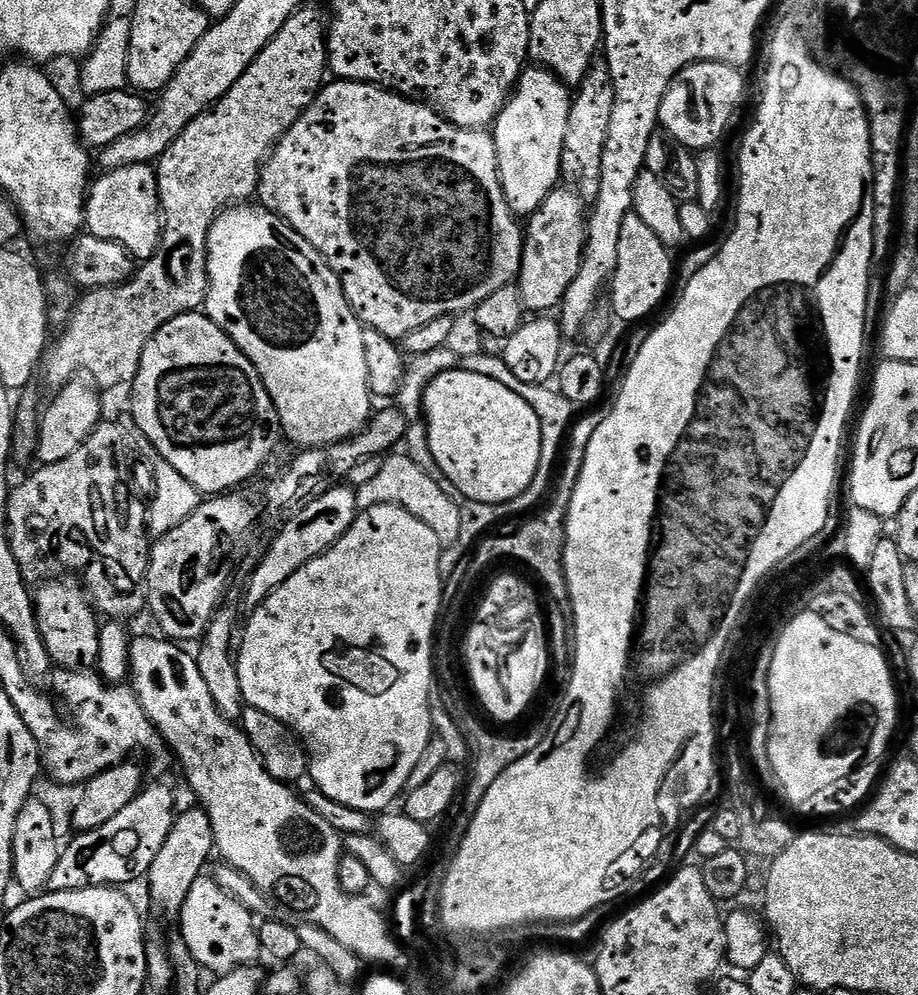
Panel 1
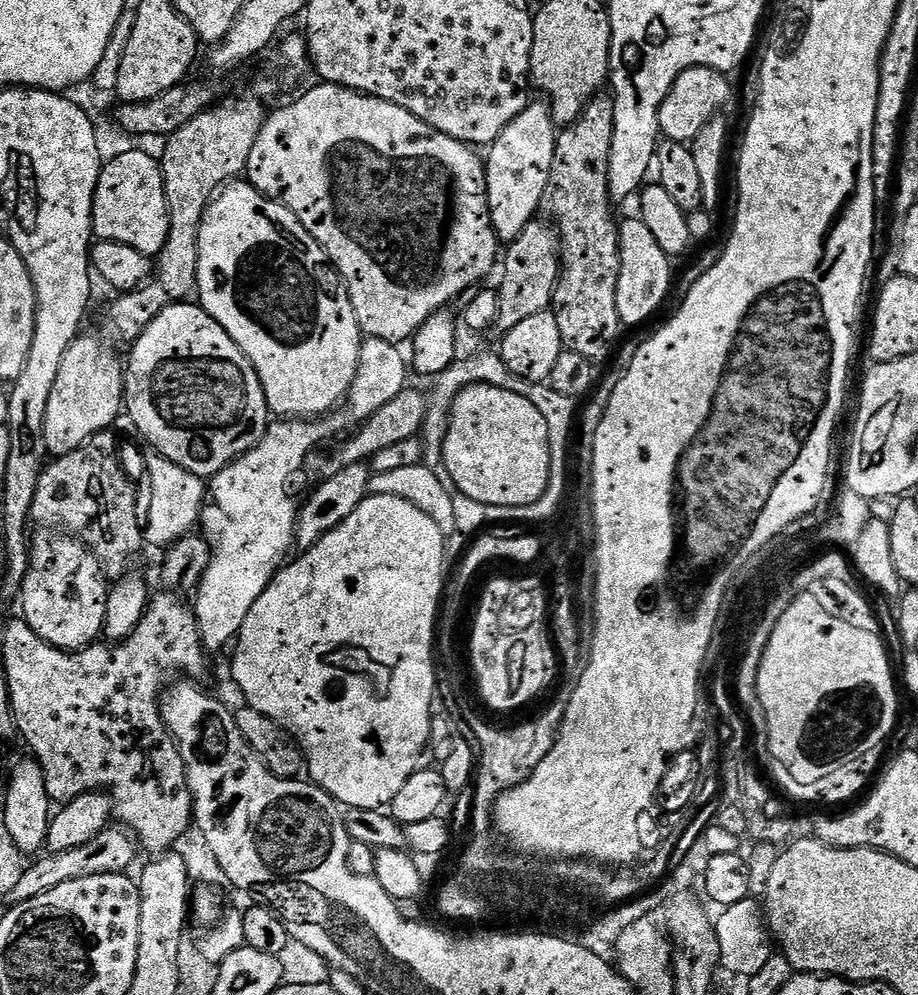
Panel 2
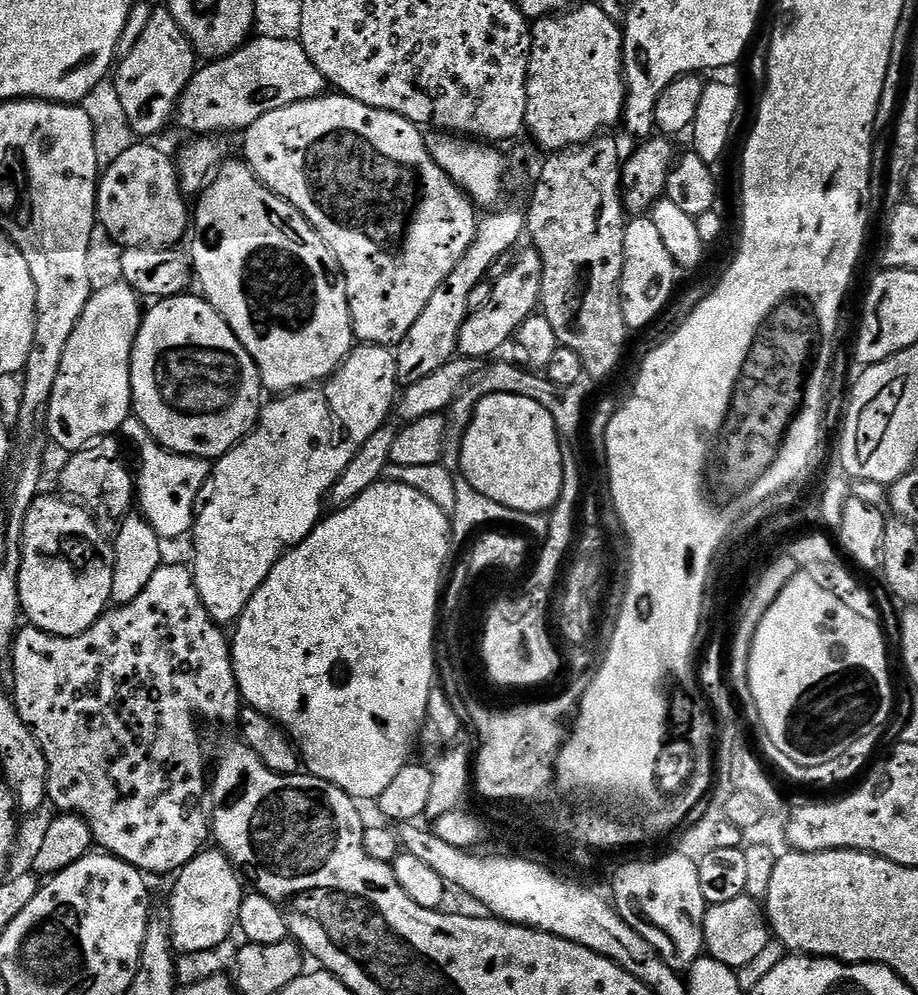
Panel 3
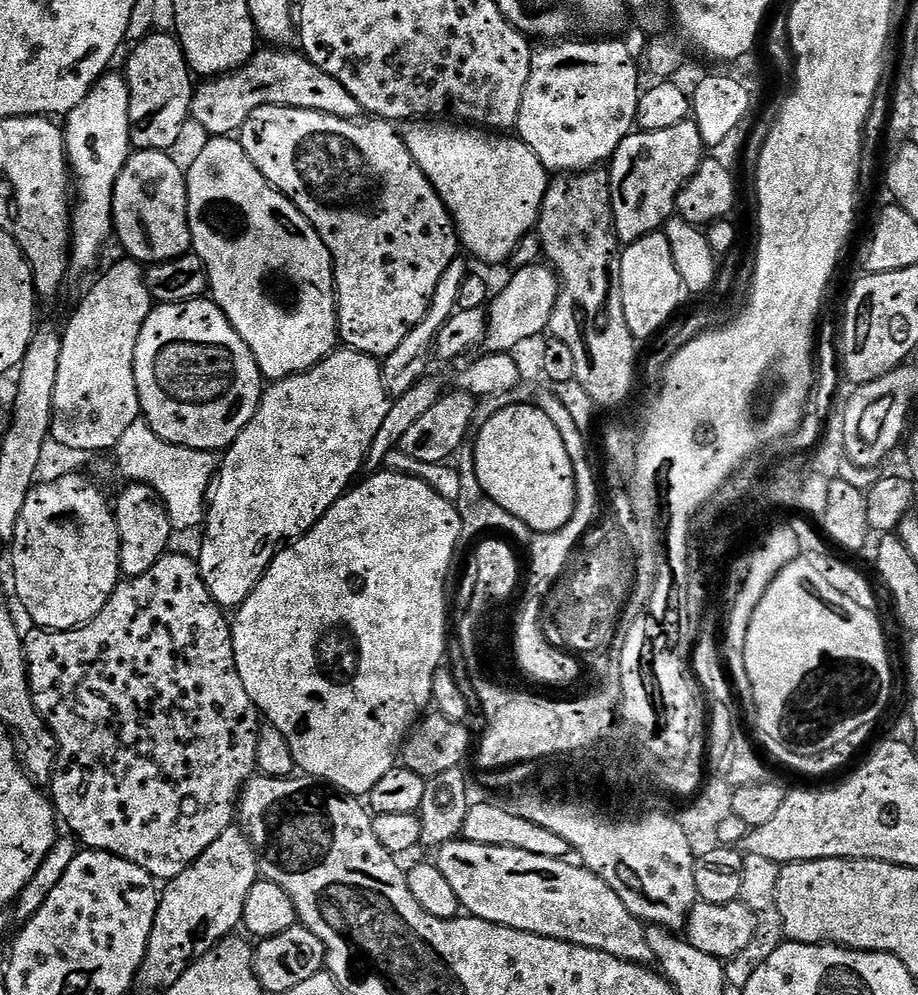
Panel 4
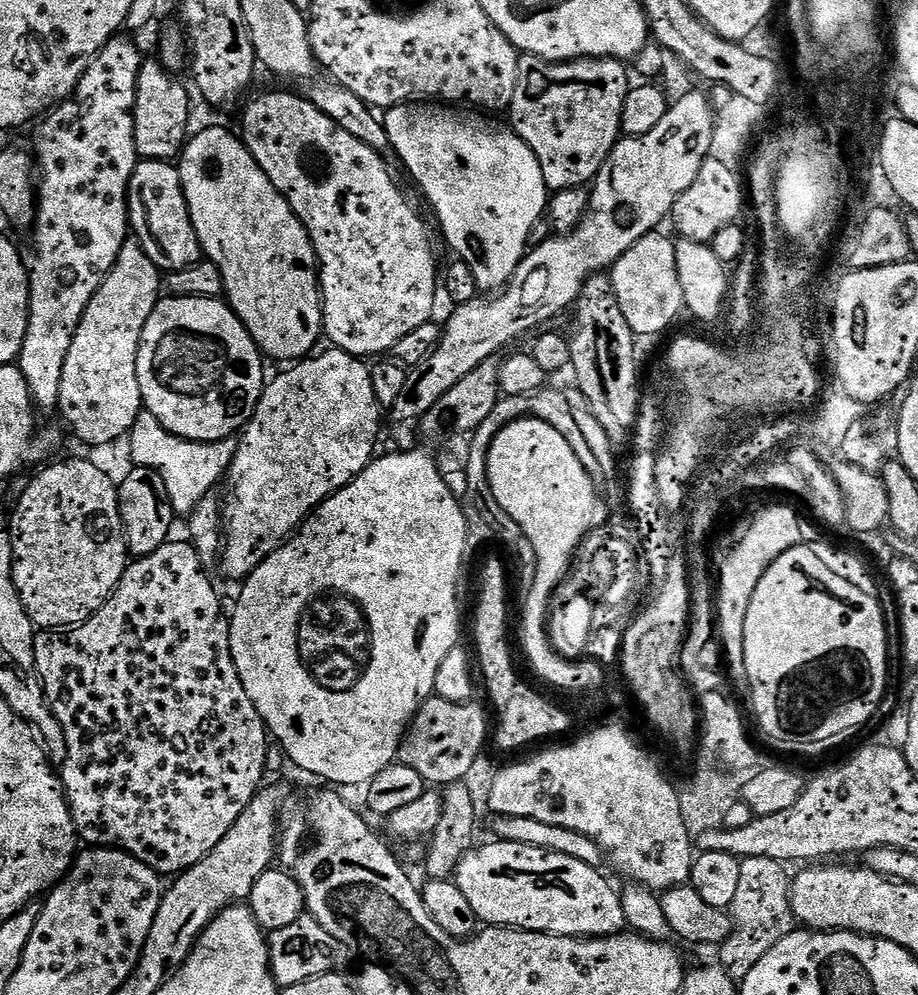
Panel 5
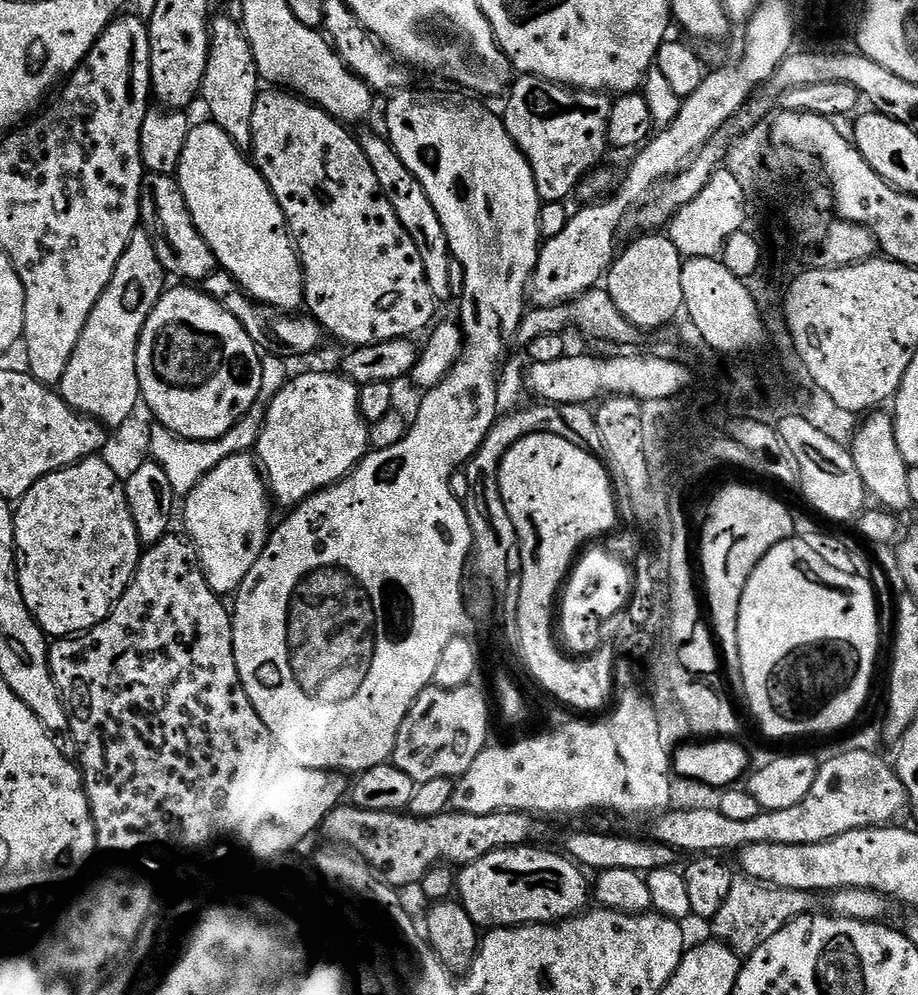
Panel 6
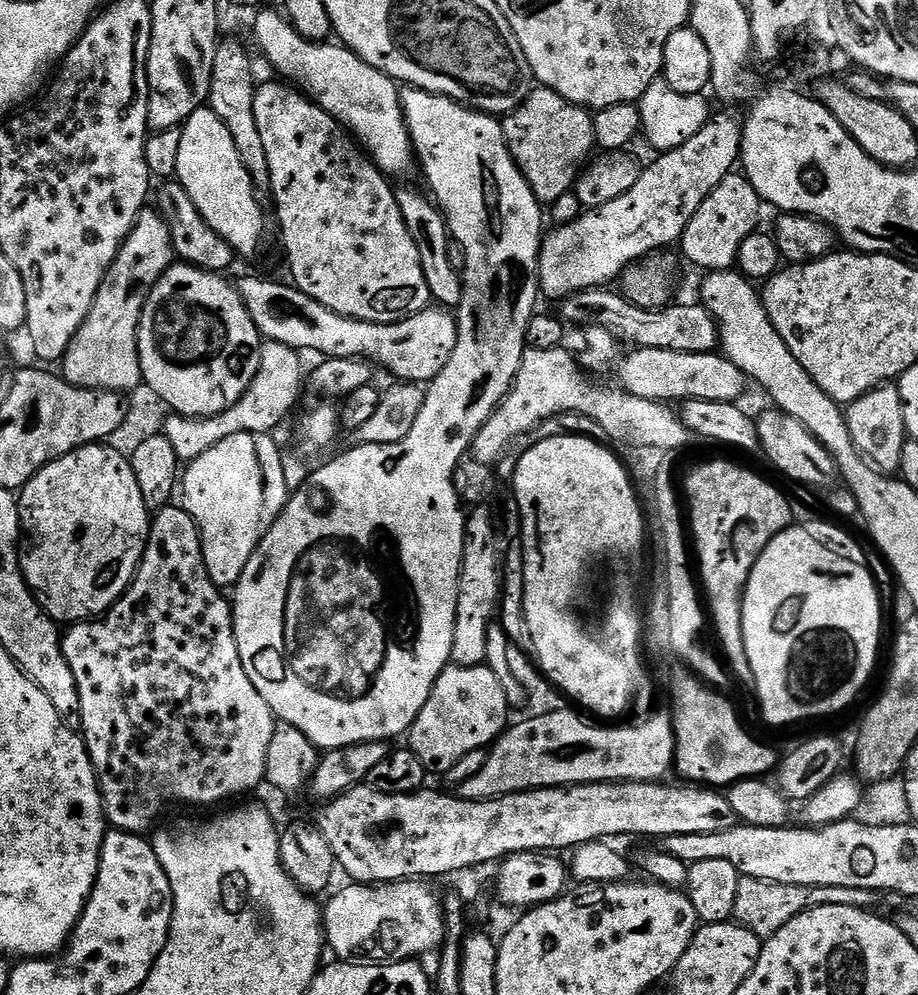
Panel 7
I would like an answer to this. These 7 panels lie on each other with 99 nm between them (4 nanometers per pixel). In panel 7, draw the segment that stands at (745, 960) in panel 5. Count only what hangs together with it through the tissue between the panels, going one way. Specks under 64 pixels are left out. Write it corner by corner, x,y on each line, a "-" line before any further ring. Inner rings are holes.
749,876
741,879
738,886
738,898
734,920
737,924
744,925
755,936
767,938
778,930
782,930
788,922
798,914
802,914
811,908
818,906
830,906
831,904
849,904
855,908
865,910
875,909
878,900
877,893
870,890
854,890
853,888
799,888
798,886
786,886
778,882
766,882

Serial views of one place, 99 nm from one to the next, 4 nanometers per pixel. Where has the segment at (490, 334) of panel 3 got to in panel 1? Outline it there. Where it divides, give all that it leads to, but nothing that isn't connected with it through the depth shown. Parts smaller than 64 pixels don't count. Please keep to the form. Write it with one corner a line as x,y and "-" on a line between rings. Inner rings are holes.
557,186
540,209
526,220
518,287
525,309
534,314
548,314
559,309
584,261
584,241
588,238
586,202
575,187
564,187

